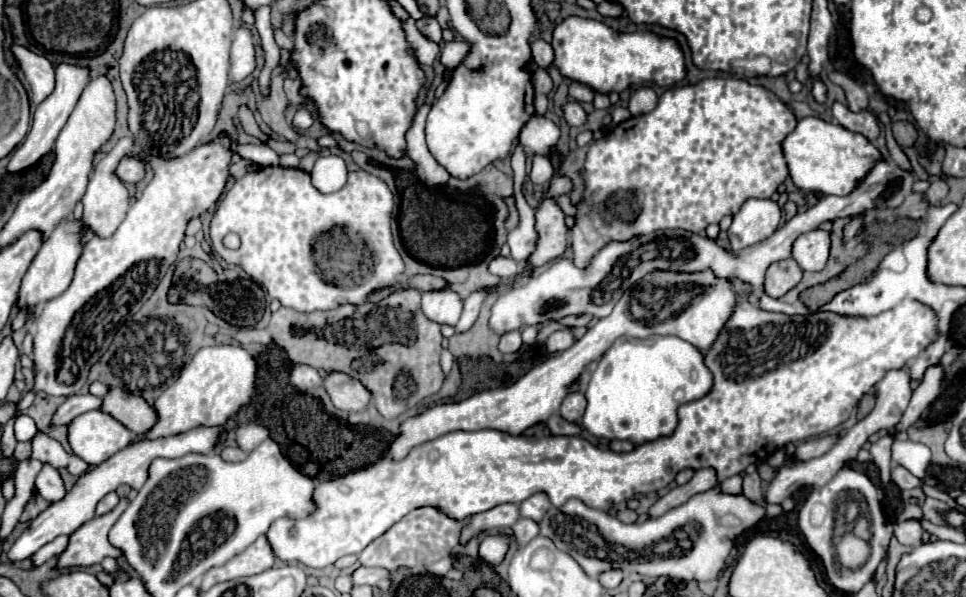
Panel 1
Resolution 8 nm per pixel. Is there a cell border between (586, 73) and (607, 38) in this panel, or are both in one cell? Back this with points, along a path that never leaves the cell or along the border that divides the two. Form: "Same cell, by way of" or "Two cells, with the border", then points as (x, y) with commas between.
Same cell, by way of (592, 70), (597, 48), (605, 45)

